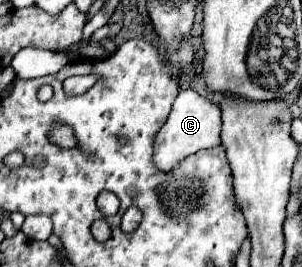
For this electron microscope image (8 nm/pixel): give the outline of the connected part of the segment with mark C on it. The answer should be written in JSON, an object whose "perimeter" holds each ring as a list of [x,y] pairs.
{"perimeter":[[[193,89],[179,91],[163,129],[159,129],[157,135],[155,135],[155,143],[153,143],[153,147],[155,147],[155,153],[153,153],[155,167],[163,173],[169,173],[185,157],[189,157],[189,155],[193,155],[201,149],[217,147],[221,143],[219,135],[221,135],[221,111],[219,111],[219,107],[213,105],[211,101],[207,101],[205,97],[201,97]]]}

